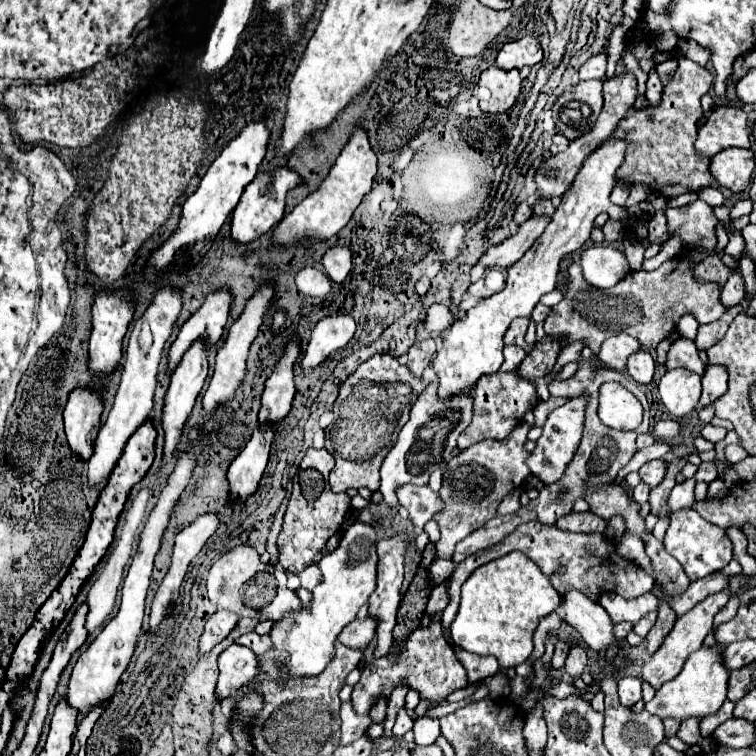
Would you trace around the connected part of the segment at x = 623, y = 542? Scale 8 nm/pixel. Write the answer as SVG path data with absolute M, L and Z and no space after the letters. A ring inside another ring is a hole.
M624 533L624 535L620 537L620 541L616 543L616 551L618 551L622 557L626 557L626 559L636 561L638 565L642 565L642 567L652 575L650 559L644 555L644 545L642 545L642 541L640 541L636 535Z

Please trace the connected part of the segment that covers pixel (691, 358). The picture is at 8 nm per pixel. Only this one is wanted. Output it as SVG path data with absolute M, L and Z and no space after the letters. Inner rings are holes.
M680 337L678 341L672 343L672 347L668 351L666 369L676 369L676 367L684 367L684 369L690 369L690 371L694 371L698 375L704 375L706 365L698 357L698 349L696 349L694 341Z

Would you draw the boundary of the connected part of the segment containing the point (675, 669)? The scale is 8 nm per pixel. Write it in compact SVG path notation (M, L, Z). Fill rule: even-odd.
M740 573L740 575L734 575L734 577L732 577L732 585L730 585L728 591L720 591L720 593L716 593L716 595L710 595L710 597L704 599L702 603L698 603L694 609L690 609L688 613L680 615L680 617L676 619L676 623L674 623L670 635L668 635L668 637L664 639L664 643L660 645L660 649L658 649L654 655L650 655L648 661L644 663L644 667L642 667L642 681L650 683L650 687L658 689L662 683L674 679L674 677L682 671L682 665L686 663L688 655L690 655L692 651L696 651L696 649L702 645L704 637L706 637L708 631L712 629L712 619L714 619L714 615L728 603L728 597L730 597L732 593L736 593L736 591L738 591L742 585L746 585L746 583L748 583L748 577L744 577L742 573Z

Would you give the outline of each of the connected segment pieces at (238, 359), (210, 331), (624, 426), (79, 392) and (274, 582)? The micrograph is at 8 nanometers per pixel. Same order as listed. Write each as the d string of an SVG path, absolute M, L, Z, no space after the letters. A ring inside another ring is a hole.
M270 279L268 283L264 283L262 287L256 289L256 293L248 299L248 303L244 305L244 311L242 315L238 317L238 321L232 323L232 327L228 329L228 337L224 339L222 347L218 349L218 355L216 355L216 367L214 367L214 375L210 379L210 387L206 389L204 393L204 413L208 417L212 417L216 413L216 409L222 409L236 393L236 389L240 387L244 375L246 375L246 357L248 357L248 349L252 345L252 341L256 339L258 335L258 329L262 325L262 319L264 319L264 313L266 313L266 307L270 303L270 299L274 297L274 279Z
M228 287L212 291L202 307L190 315L190 319L182 325L172 349L170 349L170 363L168 363L168 373L174 371L174 367L180 363L182 355L188 351L192 341L204 339L206 345L214 345L224 331L224 325L228 321L228 311L232 305L232 293Z
M604 383L598 395L598 415L604 425L628 431L642 421L642 405L620 383Z
M78 387L68 395L64 407L64 429L70 449L82 459L88 459L94 453L102 409L104 397L98 389Z
M248 545L234 547L226 555L222 555L210 567L206 587L208 587L208 599L216 607L232 611L240 617L252 617L258 621L266 621L266 619L276 621L284 613L296 611L302 605L298 595L286 587L286 579L276 579L270 563L264 563L260 555Z

